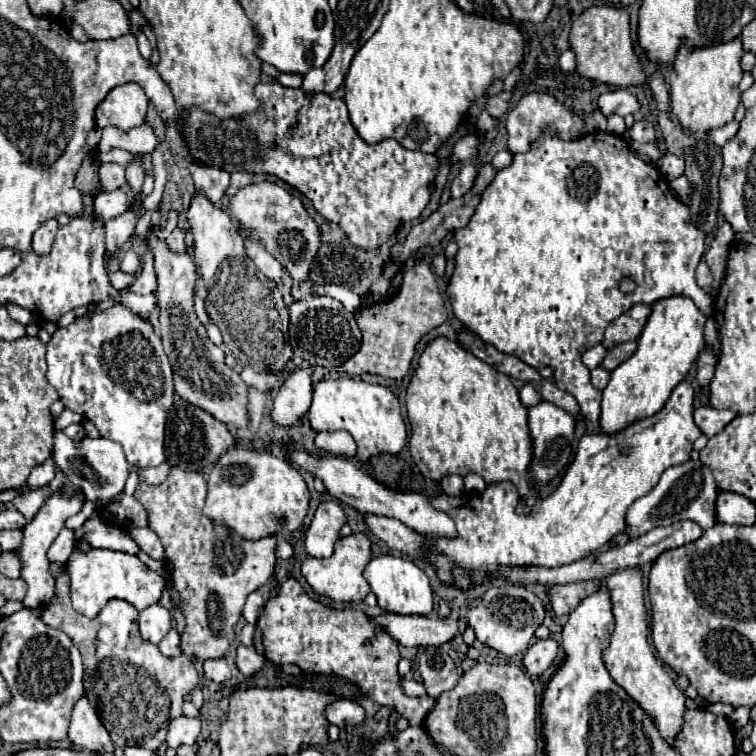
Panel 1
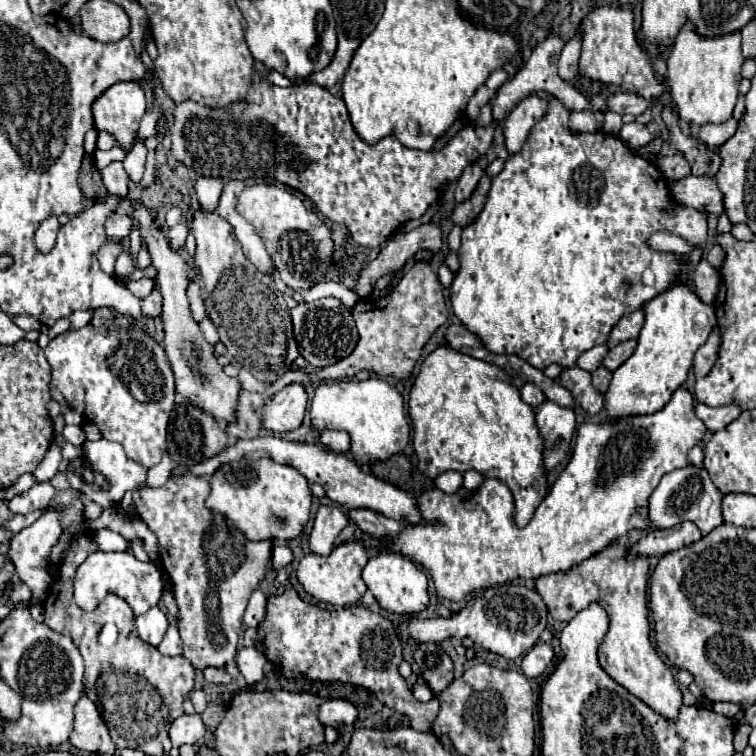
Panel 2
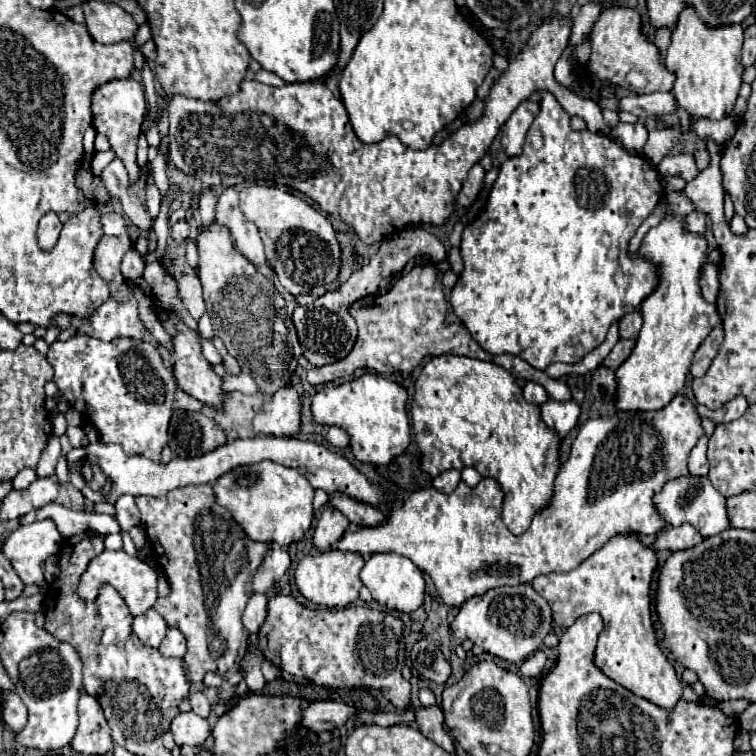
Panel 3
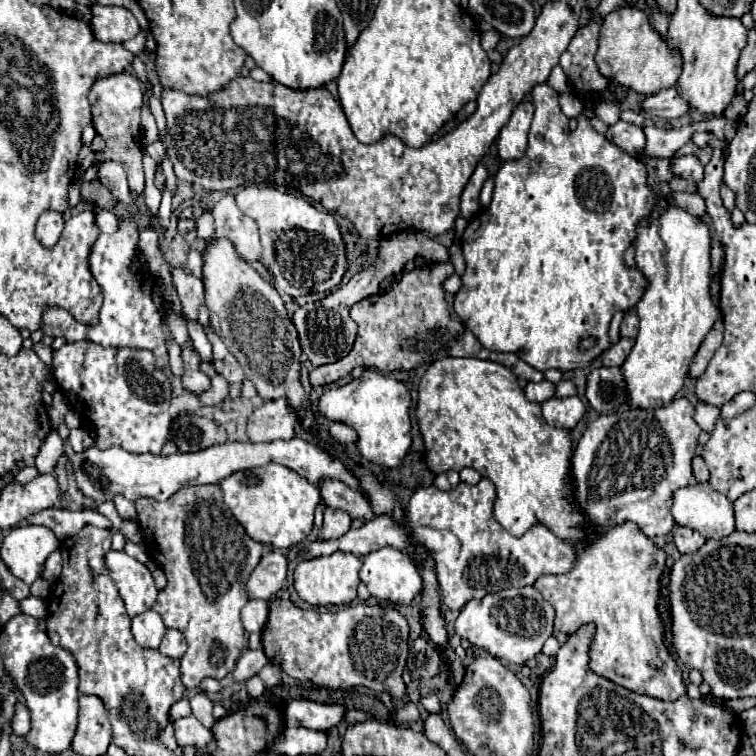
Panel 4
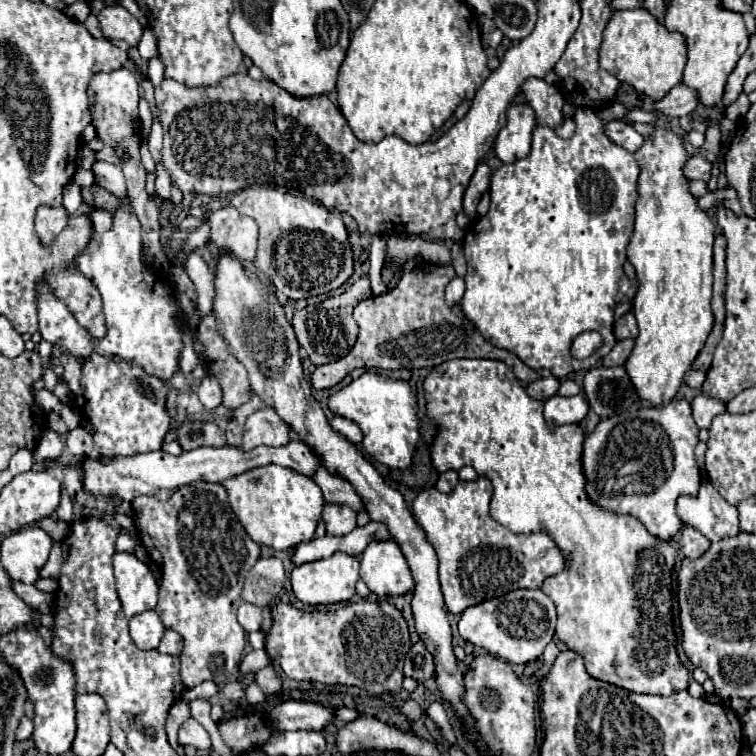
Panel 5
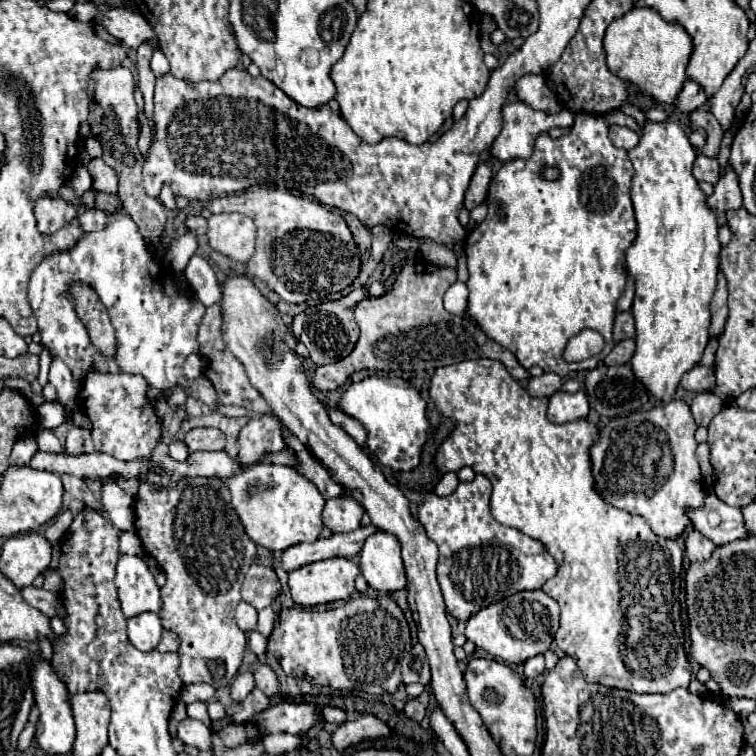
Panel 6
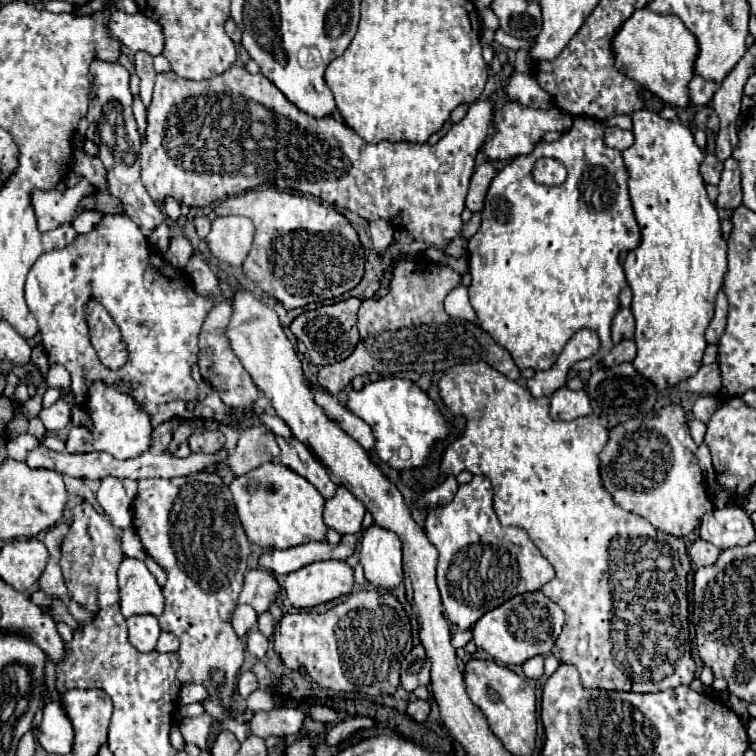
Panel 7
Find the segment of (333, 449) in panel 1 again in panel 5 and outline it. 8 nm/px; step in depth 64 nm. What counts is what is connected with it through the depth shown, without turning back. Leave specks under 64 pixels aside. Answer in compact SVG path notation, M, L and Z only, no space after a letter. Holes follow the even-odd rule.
M334 416L332 420L330 420L330 426L336 430L336 432L340 432L342 436L346 436L352 444L360 444L362 442L362 430L360 430L360 426L356 424L356 422L352 422L352 420L348 420L348 418L342 418L342 416Z

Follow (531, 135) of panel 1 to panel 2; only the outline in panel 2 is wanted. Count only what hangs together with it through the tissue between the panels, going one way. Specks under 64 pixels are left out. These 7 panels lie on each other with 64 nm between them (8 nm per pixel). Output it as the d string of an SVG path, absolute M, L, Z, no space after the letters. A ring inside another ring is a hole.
M536 94L524 98L504 120L504 138L506 138L506 148L508 152L516 154L522 150L522 144L534 126L536 120L544 116L546 110L546 100L538 98Z

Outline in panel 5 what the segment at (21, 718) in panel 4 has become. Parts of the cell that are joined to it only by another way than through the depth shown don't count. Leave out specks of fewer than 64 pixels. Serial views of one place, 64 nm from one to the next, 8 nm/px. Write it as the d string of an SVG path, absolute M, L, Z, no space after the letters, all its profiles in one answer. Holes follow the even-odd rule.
M22 718L22 722L20 722L20 730L16 732L16 740L18 742L24 742L24 740L28 740L30 736L32 736L32 732L34 732L34 724L32 724L32 720L30 718Z

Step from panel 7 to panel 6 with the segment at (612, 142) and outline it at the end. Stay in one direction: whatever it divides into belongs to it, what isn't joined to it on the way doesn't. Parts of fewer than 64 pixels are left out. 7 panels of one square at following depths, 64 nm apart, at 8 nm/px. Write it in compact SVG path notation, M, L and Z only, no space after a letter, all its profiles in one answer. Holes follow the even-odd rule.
M610 126L610 140L616 148L624 148L624 150L630 150L632 146L636 146L638 142L638 134L628 130L628 128L622 128L622 126Z

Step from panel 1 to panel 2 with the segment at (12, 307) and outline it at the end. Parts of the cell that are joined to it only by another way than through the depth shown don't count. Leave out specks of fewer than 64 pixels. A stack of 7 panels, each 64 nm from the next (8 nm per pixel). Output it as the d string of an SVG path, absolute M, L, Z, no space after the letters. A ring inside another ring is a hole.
M14 316L12 320L14 320L14 324L16 324L16 326L20 326L24 332L40 330L40 328L42 328L42 324L40 324L36 318L32 318L32 316Z

